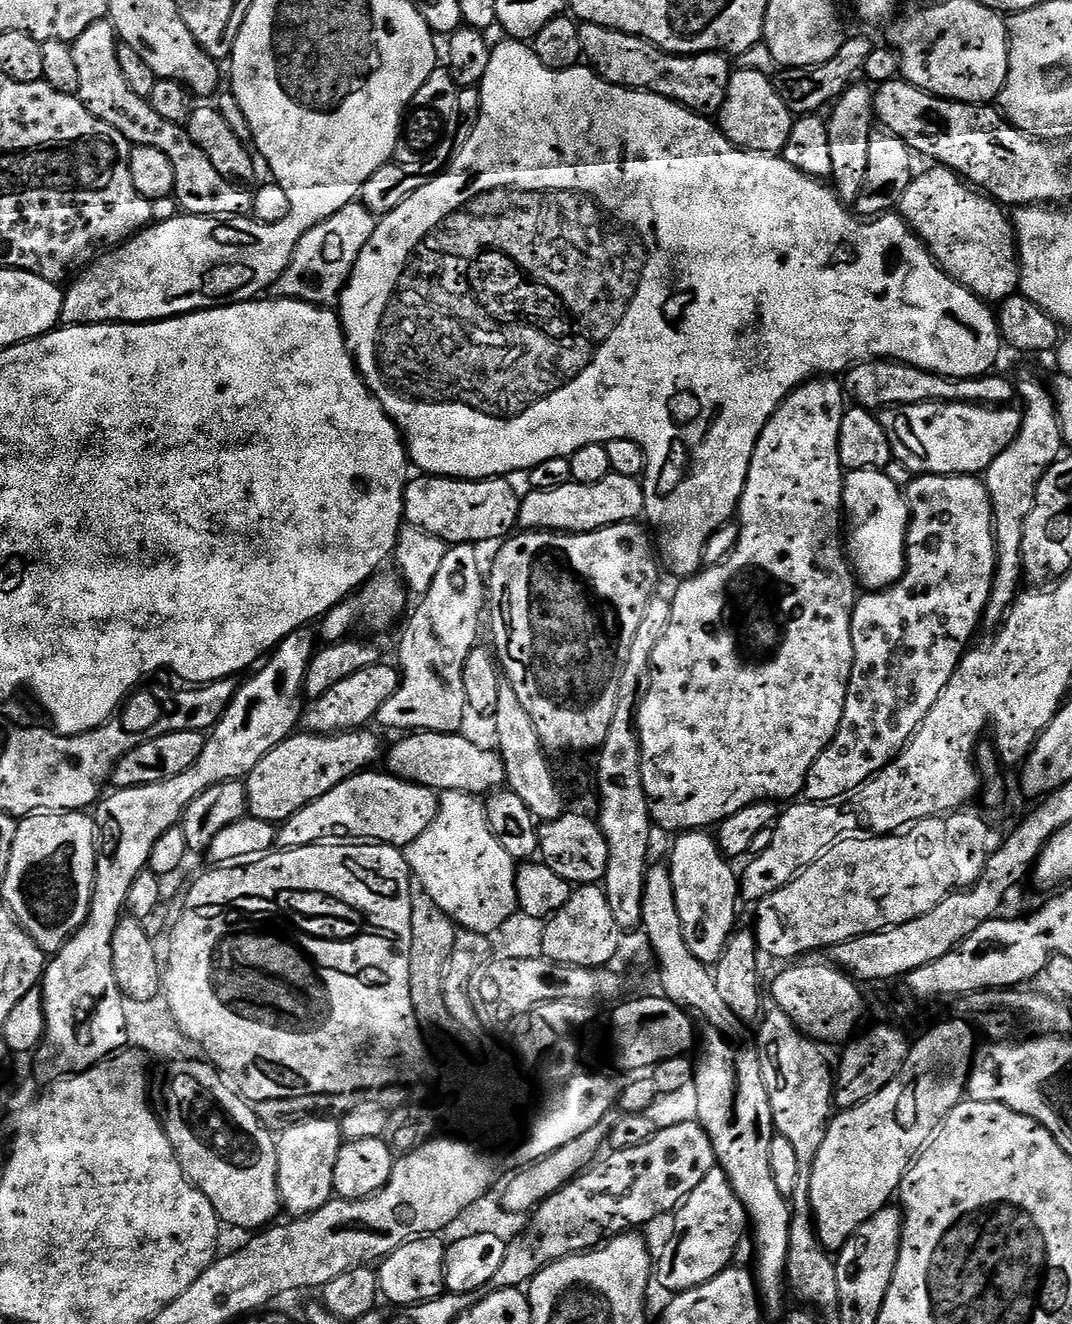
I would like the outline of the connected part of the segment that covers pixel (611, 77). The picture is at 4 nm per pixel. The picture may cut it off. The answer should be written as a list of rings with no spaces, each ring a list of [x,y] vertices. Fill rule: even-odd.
[[[580,24],[580,41],[584,51],[583,59],[607,84],[618,84],[637,92],[652,92],[676,104],[683,104],[697,114],[719,113],[726,98],[728,79],[734,71],[733,65],[728,65],[729,57],[719,52],[677,56],[671,52],[663,52],[640,36],[615,32],[593,24]]]

